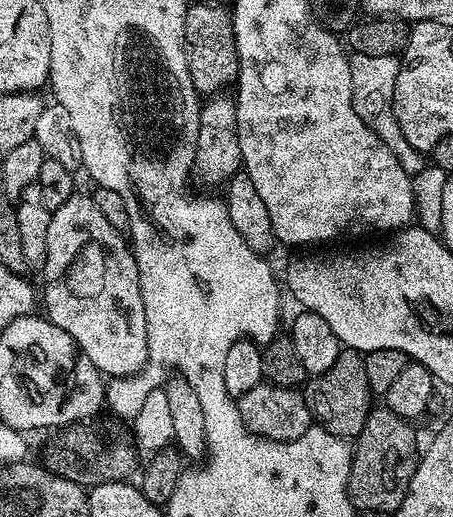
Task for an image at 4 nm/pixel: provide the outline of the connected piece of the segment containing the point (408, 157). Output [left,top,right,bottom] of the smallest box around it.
[349,53,427,176]

